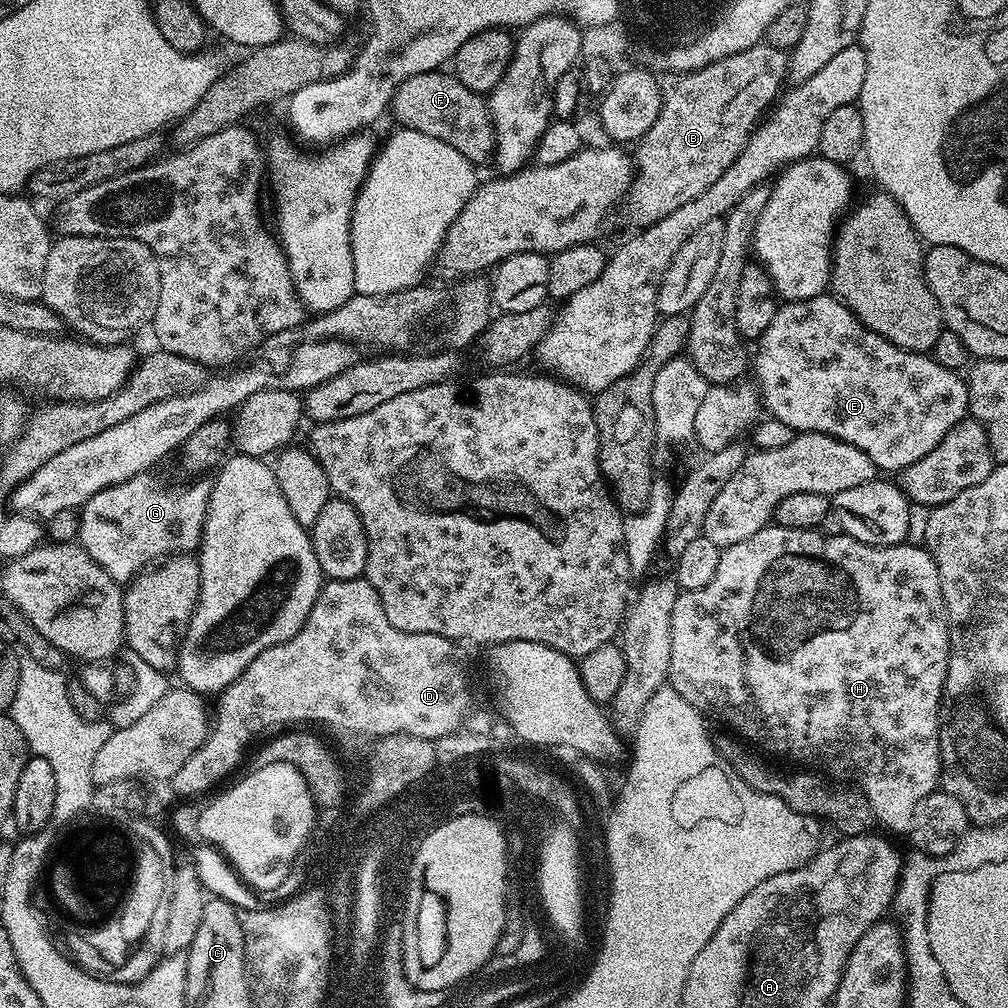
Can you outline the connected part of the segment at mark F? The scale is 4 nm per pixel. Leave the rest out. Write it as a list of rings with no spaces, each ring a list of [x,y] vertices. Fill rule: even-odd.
[[[437,70],[426,74],[414,74],[414,78],[406,78],[402,86],[392,95],[390,103],[391,115],[396,115],[396,124],[412,130],[418,130],[430,138],[438,138],[438,142],[446,142],[446,146],[454,146],[472,165],[481,166],[493,159],[496,150],[496,135],[492,119],[488,113],[488,101],[481,93],[466,90],[462,82],[451,71]]]

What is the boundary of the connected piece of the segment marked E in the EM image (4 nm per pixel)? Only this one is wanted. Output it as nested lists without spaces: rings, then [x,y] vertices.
[[[832,294],[815,296],[809,300],[789,300],[781,303],[777,307],[774,319],[770,321],[770,326],[766,326],[760,339],[755,341],[754,372],[755,368],[756,380],[754,379],[754,384],[759,391],[763,411],[771,419],[786,422],[786,426],[790,426],[798,434],[817,432],[838,438],[850,446],[858,446],[858,450],[862,450],[866,454],[866,458],[870,458],[870,462],[874,462],[874,466],[884,474],[898,474],[906,466],[918,462],[918,458],[930,454],[930,450],[934,450],[934,446],[938,446],[938,442],[942,442],[942,438],[946,438],[946,434],[950,434],[950,430],[954,430],[957,422],[969,415],[968,385],[965,377],[959,371],[942,366],[937,360],[932,359],[931,355],[899,348],[894,346],[894,342],[874,334],[874,330],[867,328],[842,301],[837,300]]]

